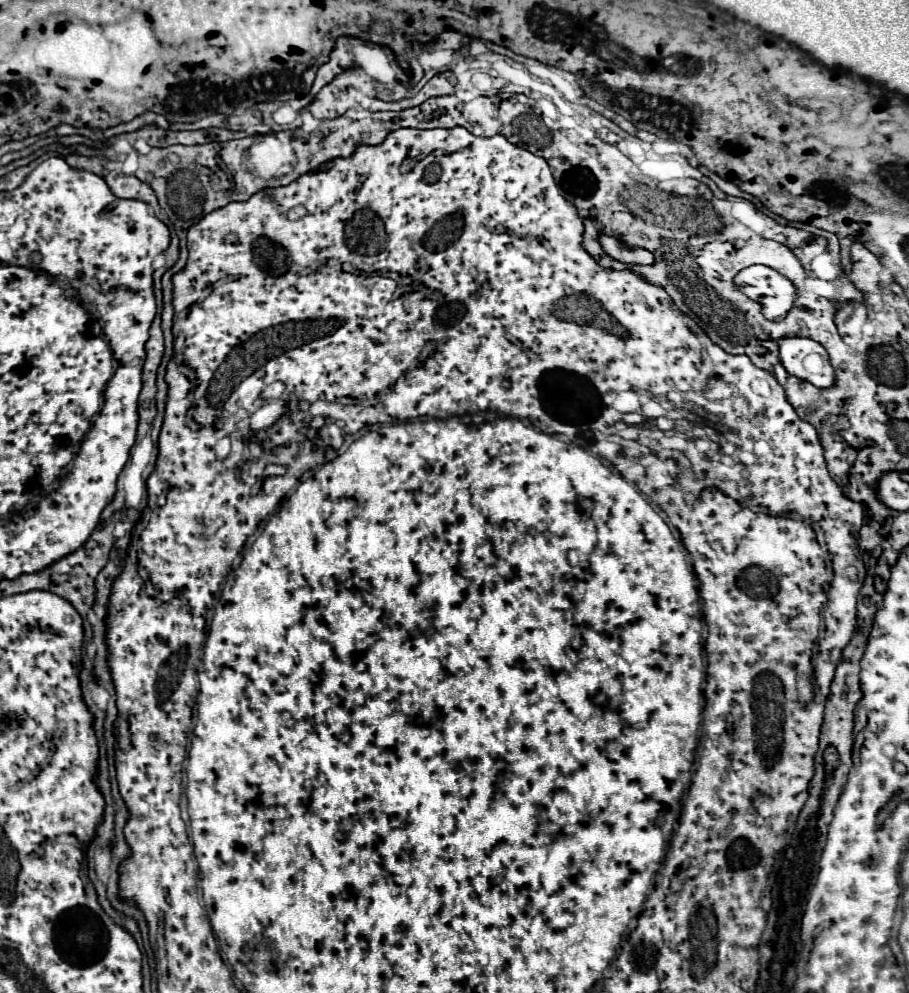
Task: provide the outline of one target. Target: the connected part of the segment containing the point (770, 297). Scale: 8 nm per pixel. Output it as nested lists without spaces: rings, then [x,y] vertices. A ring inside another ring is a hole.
[[[748,266],[734,282],[750,300],[762,304],[763,315],[771,321],[784,318],[796,300],[794,284],[768,266]]]

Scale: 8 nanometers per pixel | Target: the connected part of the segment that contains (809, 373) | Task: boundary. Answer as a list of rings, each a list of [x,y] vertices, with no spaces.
[[[782,338],[780,358],[784,368],[796,378],[808,380],[818,388],[832,388],[836,384],[826,350],[810,338]]]

